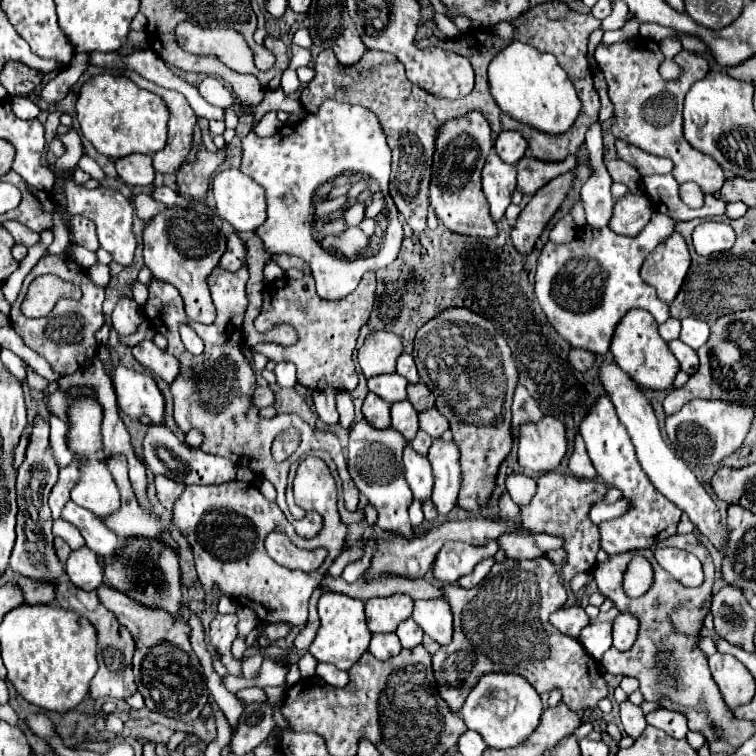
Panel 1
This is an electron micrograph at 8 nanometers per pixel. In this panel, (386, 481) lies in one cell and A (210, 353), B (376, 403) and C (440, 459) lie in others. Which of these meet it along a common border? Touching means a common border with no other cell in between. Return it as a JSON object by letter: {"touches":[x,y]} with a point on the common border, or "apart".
{"A":{"touches":[349,473]},"B":{"touches":[375,427]},"C":"apart"}

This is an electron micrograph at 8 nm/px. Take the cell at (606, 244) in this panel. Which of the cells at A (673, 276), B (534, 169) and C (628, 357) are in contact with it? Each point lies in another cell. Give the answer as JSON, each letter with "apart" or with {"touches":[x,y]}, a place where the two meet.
{"A":{"touches":[645,280]},"B":"apart","C":{"touches":[624,315]}}

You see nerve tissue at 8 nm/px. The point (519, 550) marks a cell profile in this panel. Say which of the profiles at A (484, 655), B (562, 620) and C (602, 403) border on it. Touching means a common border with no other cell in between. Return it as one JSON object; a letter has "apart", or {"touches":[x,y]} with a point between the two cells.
{"A":{"touches":[524,559]},"B":"apart","C":"apart"}

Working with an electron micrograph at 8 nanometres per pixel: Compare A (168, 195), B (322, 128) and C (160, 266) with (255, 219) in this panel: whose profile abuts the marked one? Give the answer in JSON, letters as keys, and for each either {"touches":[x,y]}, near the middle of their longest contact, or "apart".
{"A":"apart","B":{"touches":[264,194]},"C":{"touches":[219,217]}}

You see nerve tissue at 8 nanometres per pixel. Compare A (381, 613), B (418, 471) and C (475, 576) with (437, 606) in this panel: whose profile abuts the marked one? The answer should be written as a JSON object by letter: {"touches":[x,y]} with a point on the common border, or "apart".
{"A":{"touches":[412,608]},"B":"apart","C":"apart"}

